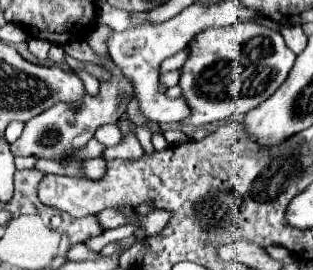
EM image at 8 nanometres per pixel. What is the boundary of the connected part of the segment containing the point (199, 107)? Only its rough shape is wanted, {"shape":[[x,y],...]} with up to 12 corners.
{"shape":[[260,23],[188,43],[184,125],[232,121],[266,101],[296,55]]}

